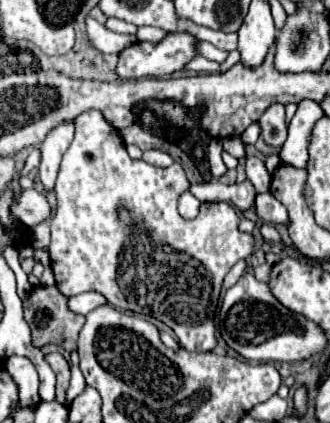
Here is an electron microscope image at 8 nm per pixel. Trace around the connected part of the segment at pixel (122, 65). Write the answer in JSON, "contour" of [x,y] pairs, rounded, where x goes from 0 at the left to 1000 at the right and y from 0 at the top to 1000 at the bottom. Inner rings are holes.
{"contour":[[[509,80],[479,109],[455,99],[418,99],[370,118],[352,175],[364,189],[418,184],[491,184],[533,165],[552,165],[594,132],[594,90],[576,80]]]}

